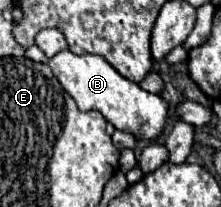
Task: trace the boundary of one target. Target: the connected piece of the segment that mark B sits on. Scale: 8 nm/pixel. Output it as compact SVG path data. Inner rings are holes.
M60 51L48 61L54 77L60 81L64 91L76 101L80 111L100 111L106 121L116 129L128 131L138 139L156 139L168 117L168 103L154 93L140 89L134 81L122 77L104 57L100 55L76 55L72 51Z

